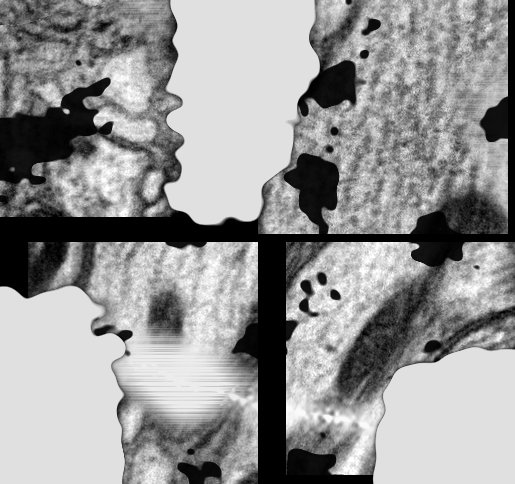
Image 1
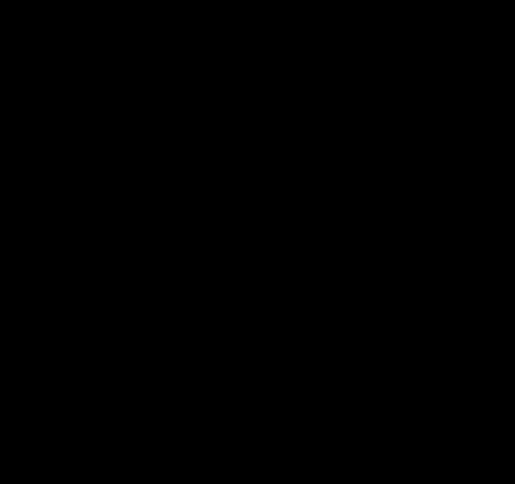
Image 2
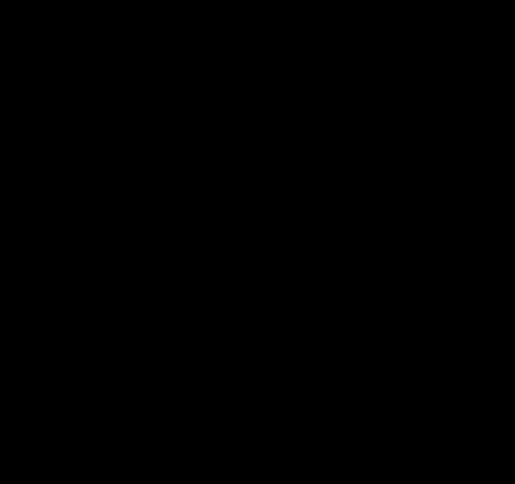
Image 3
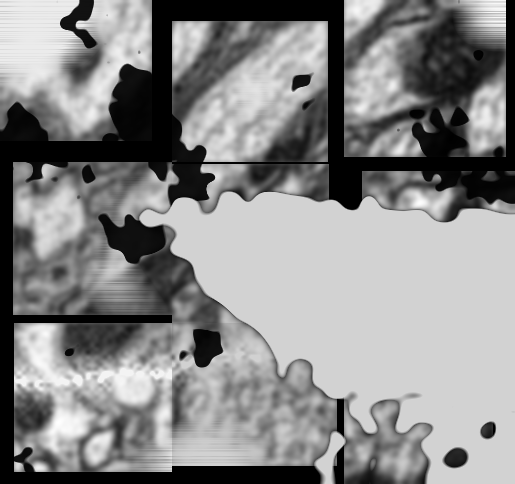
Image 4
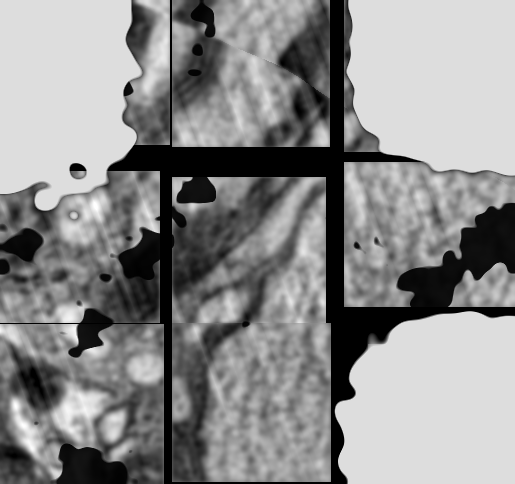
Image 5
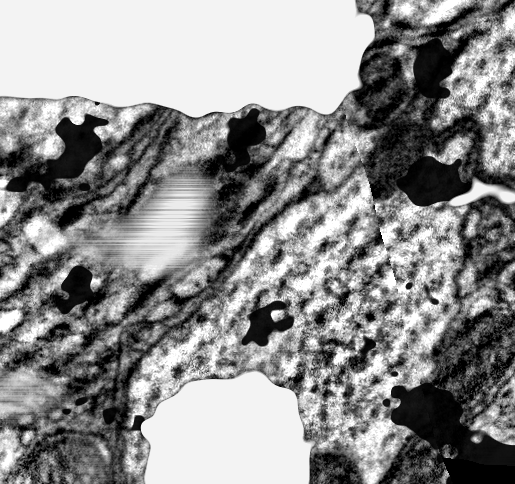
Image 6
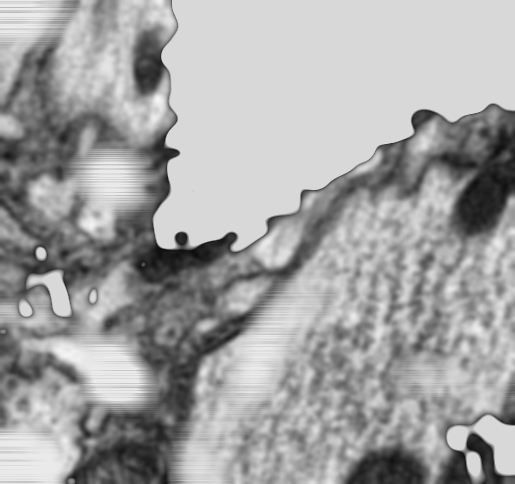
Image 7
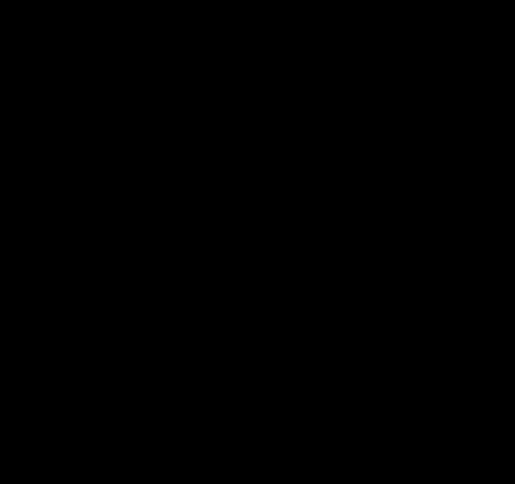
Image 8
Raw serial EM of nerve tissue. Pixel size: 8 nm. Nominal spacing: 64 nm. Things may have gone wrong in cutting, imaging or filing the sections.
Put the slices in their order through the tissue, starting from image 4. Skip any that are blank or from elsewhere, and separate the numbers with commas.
4, 5, 1, 7, 6

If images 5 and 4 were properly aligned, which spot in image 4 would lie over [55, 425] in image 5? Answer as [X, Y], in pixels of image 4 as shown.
[41, 444]

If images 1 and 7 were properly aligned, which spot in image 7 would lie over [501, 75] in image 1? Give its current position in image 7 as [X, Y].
[441, 329]

